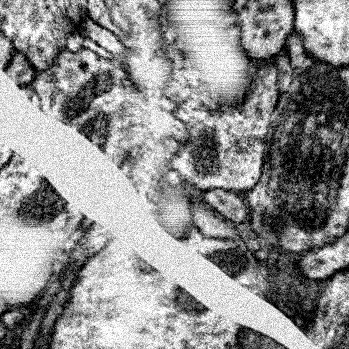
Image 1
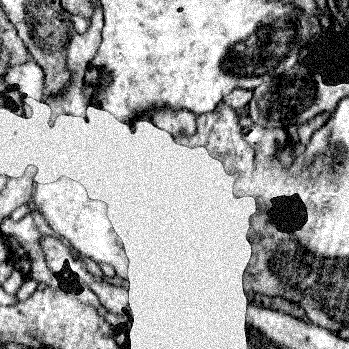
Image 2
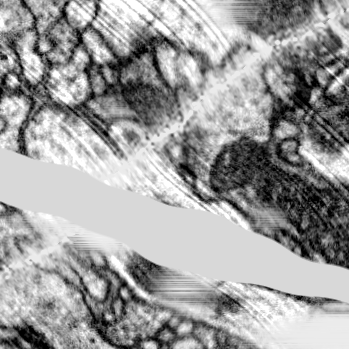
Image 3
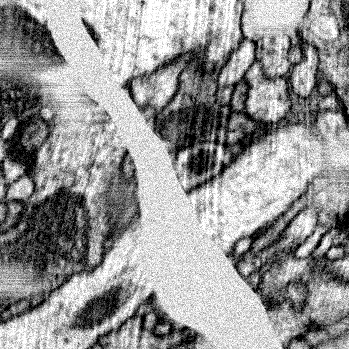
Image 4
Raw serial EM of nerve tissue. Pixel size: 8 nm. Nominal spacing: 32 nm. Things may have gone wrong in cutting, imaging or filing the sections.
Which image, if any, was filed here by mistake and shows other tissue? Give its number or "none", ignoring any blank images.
1

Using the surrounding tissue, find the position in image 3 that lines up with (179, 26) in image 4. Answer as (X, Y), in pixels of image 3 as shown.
(157, 1)

